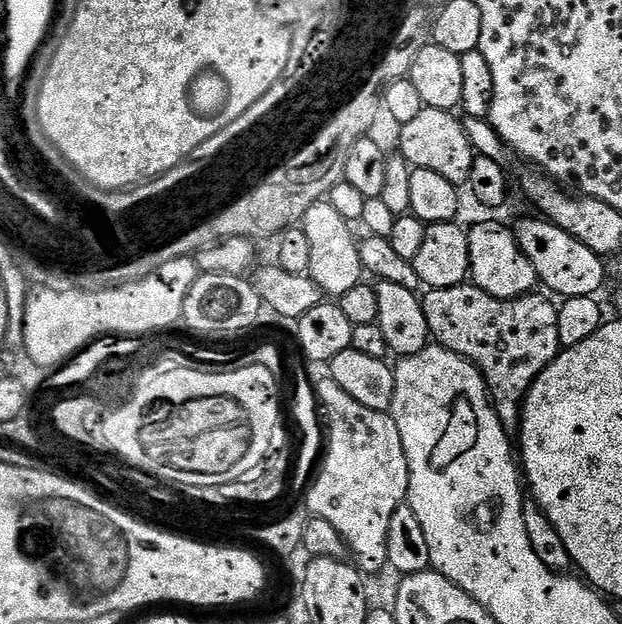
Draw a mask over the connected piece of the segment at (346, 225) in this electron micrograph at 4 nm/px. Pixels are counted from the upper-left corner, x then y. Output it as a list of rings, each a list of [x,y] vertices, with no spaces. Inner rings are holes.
[[[327,199],[319,200],[306,210],[302,227],[307,240],[310,241],[310,266],[307,275],[324,291],[325,297],[338,298],[346,290],[354,290],[365,279],[364,263],[360,257],[358,236],[352,233],[353,225]]]

